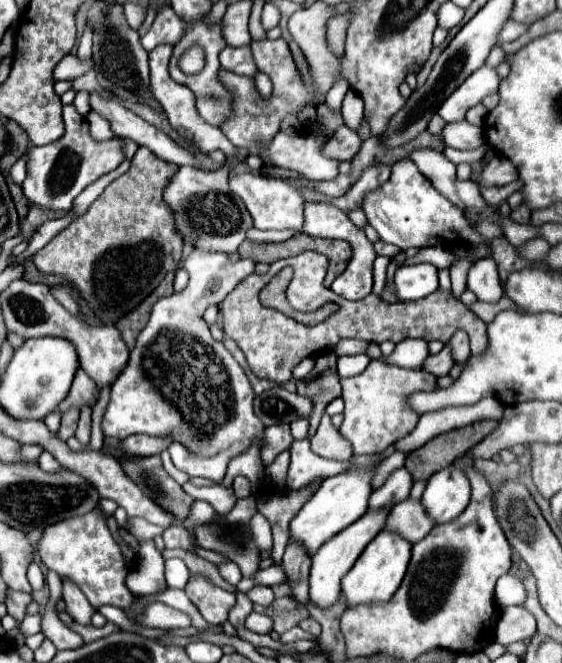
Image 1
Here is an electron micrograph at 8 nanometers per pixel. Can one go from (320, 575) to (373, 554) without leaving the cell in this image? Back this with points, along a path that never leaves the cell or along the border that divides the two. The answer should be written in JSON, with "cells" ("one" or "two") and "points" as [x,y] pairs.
{"cells":"two","points":[[342,592],[341,580],[345,577],[345,574],[353,568],[357,558],[361,556],[367,544],[381,530],[385,529]]}

